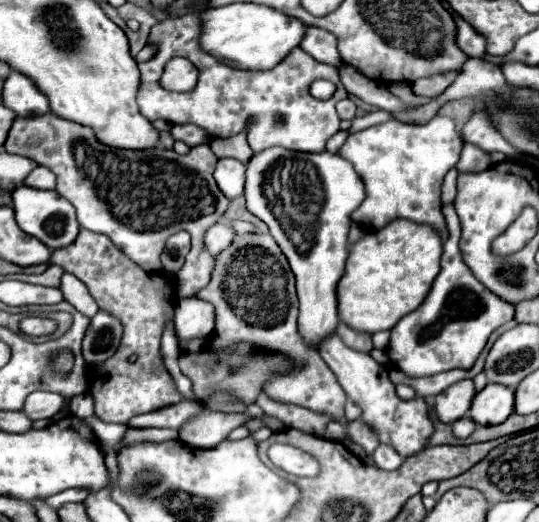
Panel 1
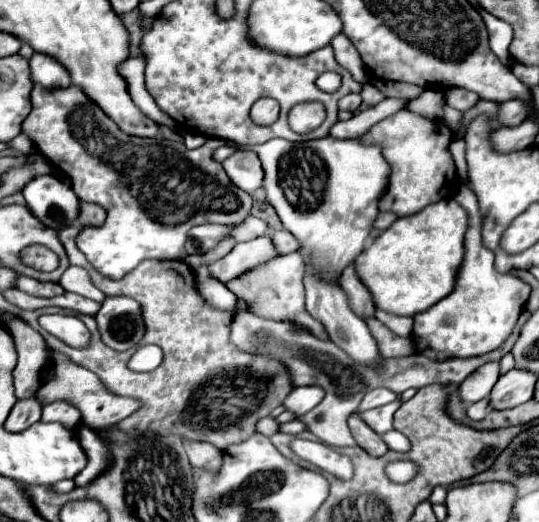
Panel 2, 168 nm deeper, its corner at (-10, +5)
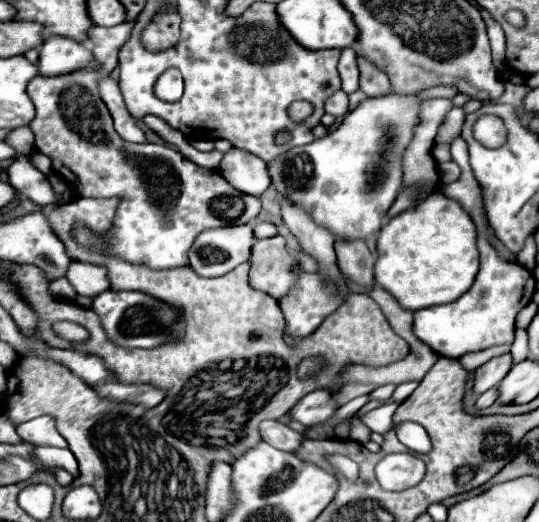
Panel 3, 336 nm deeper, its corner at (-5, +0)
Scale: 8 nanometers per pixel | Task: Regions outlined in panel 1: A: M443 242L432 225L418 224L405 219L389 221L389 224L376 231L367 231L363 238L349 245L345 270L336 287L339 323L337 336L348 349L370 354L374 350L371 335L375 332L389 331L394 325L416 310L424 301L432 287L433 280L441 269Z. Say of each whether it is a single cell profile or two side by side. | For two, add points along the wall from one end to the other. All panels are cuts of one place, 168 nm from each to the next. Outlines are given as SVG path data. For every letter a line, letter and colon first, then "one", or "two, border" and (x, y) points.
A: two, border (339, 322), (341, 321), (359, 333), (370, 335)

